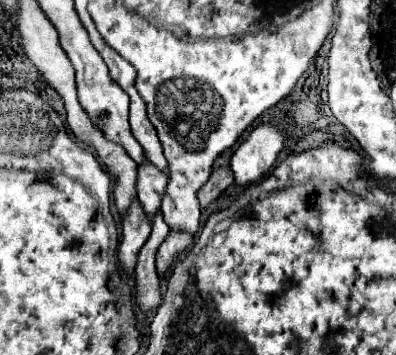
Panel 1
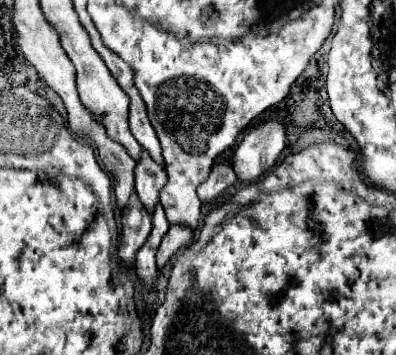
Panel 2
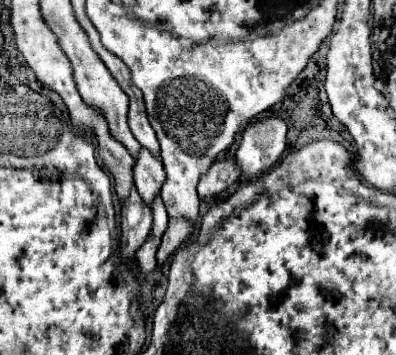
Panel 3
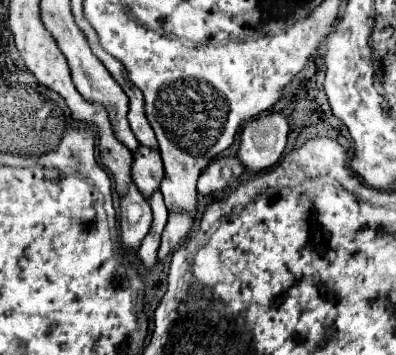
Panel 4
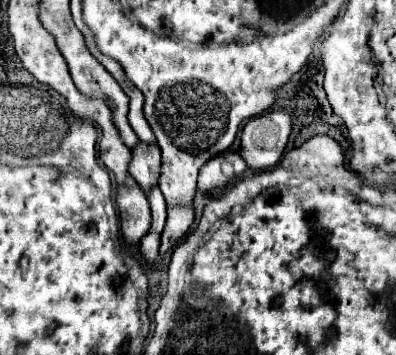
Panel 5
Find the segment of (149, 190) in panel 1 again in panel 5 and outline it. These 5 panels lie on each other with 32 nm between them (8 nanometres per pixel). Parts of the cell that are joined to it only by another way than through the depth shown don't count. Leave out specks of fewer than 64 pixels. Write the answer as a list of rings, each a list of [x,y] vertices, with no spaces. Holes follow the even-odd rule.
[[[138,142],[136,148],[132,148],[130,174],[140,184],[140,188],[144,192],[148,192],[158,182],[158,174],[160,174],[160,148],[158,148],[158,144]]]

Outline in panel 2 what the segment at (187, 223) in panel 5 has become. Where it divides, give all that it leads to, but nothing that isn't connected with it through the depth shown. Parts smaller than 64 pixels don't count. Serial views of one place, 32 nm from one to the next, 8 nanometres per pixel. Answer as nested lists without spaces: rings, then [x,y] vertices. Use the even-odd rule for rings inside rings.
[[[170,224],[170,232],[164,236],[160,248],[158,248],[158,254],[156,254],[156,264],[158,264],[158,270],[162,270],[170,258],[176,254],[176,250],[188,246],[192,242],[192,236],[194,232],[190,228],[184,228],[184,224]]]

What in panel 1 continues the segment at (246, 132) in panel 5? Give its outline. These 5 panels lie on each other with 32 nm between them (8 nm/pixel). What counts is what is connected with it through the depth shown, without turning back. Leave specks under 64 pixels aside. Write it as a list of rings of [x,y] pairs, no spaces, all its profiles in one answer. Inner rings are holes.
[[[260,124],[248,138],[238,146],[230,160],[230,168],[238,184],[246,186],[260,180],[276,162],[280,150],[284,148],[284,138],[278,126]]]

